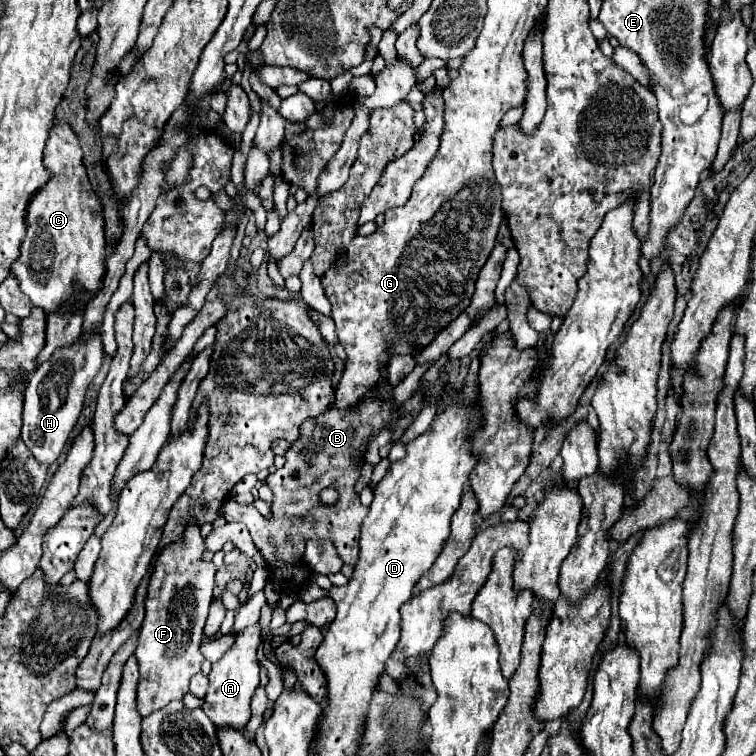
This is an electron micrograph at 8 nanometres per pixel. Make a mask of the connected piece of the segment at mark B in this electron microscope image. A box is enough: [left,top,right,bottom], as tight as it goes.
[225,390,399,590]

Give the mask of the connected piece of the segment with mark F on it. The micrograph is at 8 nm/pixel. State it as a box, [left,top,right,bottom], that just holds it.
[135,522,215,716]

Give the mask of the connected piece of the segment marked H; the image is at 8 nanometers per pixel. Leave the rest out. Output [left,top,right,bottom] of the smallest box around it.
[21,328,103,464]

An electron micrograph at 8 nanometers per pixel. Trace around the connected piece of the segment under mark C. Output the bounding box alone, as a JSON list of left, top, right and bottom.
[11,120,107,314]

